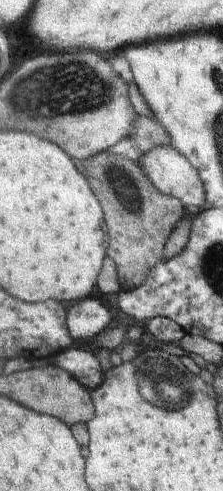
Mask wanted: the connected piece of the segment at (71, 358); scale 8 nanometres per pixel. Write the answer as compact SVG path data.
M70 348L57 353L56 364L68 370L83 386L93 390L105 380L99 358L87 350Z

